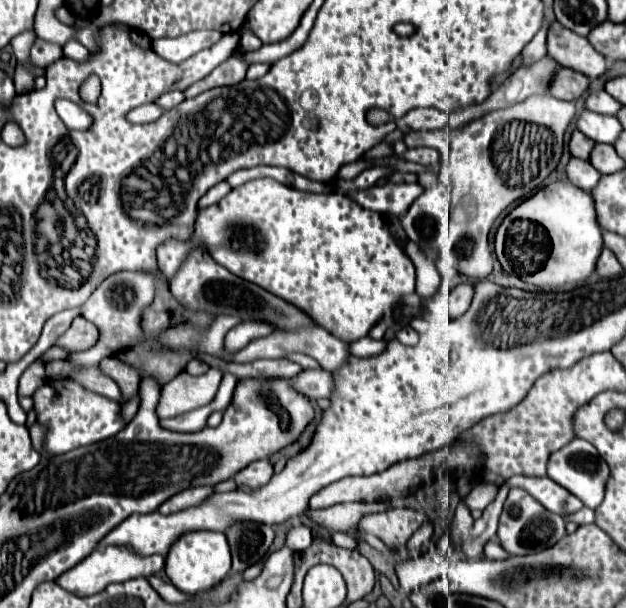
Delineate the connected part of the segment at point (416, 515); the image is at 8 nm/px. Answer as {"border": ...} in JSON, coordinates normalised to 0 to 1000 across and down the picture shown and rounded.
{"border":[[[625,837],[615,844],[583,847],[573,857],[573,873],[605,883],[618,900],[631,903],[647,896],[650,887],[682,857],[676,840],[663,837]]]}

